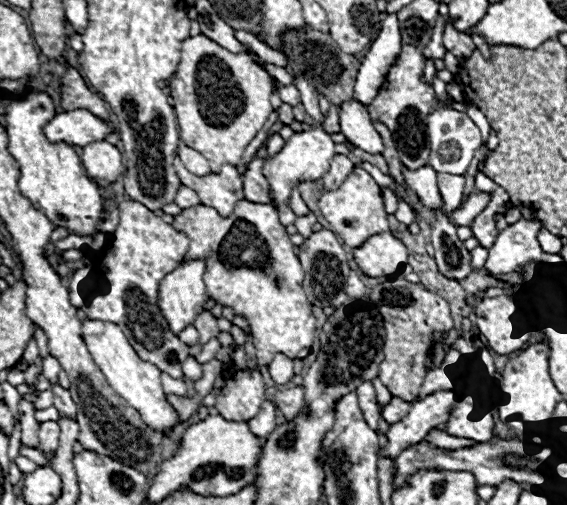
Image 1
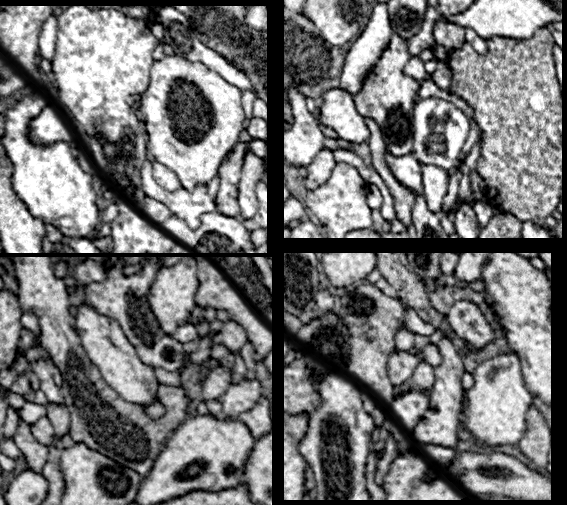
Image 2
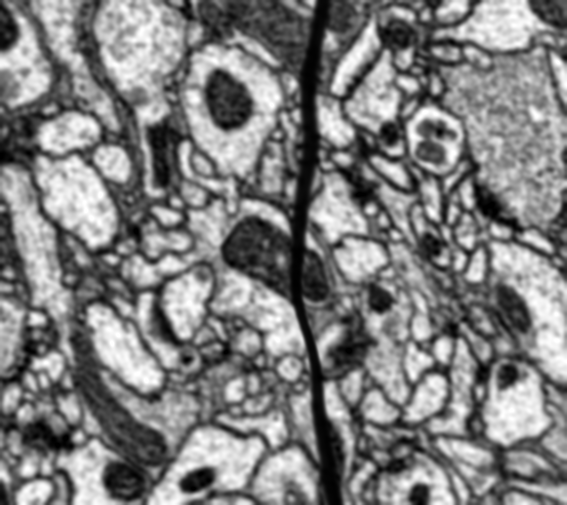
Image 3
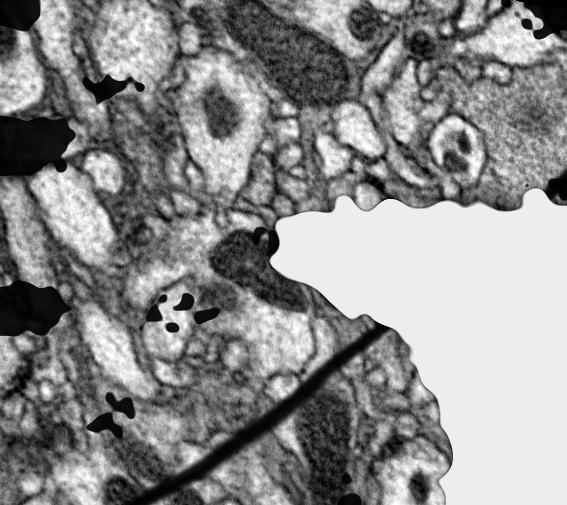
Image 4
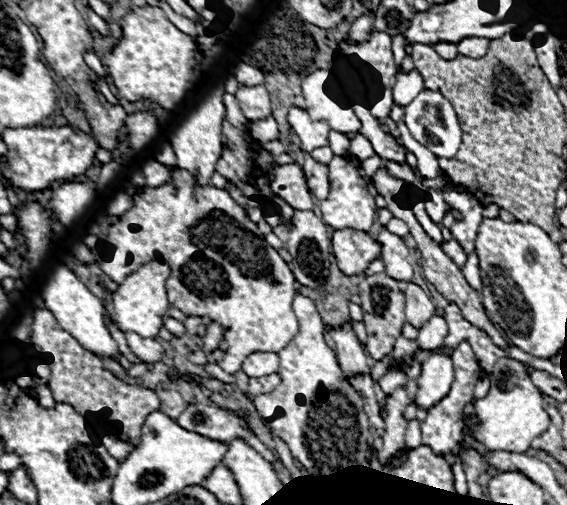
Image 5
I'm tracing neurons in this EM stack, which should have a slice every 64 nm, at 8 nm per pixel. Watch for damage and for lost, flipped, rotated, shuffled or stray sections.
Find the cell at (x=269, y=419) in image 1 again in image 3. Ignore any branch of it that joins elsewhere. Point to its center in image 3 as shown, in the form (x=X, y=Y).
(x=275, y=426)

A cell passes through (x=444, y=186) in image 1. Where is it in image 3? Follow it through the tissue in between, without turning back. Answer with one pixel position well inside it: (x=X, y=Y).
(x=431, y=195)

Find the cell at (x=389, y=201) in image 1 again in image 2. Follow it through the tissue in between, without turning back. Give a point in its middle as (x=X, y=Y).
(x=375, y=200)

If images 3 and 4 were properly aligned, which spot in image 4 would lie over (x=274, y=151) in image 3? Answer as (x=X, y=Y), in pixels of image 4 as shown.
(x=264, y=164)

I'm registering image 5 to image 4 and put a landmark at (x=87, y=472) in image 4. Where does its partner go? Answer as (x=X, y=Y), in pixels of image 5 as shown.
(x=53, y=437)

